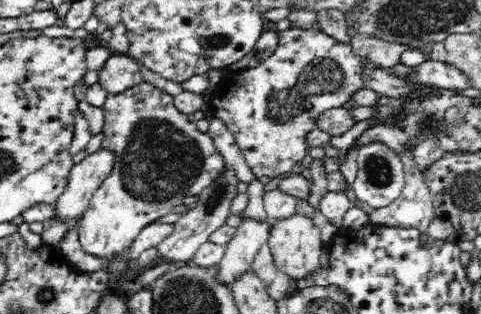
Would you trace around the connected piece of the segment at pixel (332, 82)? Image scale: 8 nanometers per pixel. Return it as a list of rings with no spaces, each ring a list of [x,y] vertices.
[[[289,28],[277,34],[280,41],[275,53],[254,69],[231,70],[225,75],[224,81],[216,85],[209,104],[211,112],[222,119],[236,136],[251,174],[256,177],[291,175],[294,165],[308,154],[304,139],[307,131],[315,126],[314,117],[327,108],[343,107],[355,92],[364,87],[360,80],[362,60],[351,53],[349,45],[338,42],[326,33],[313,30]]]

